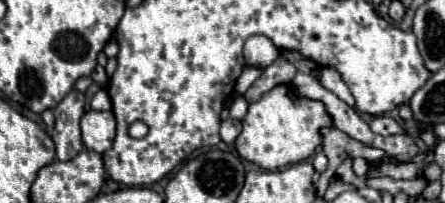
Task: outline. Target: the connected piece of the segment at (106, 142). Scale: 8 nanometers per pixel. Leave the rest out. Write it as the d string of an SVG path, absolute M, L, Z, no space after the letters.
M86 111L82 121L82 141L86 149L104 153L112 147L112 141L116 137L116 119L112 111Z

